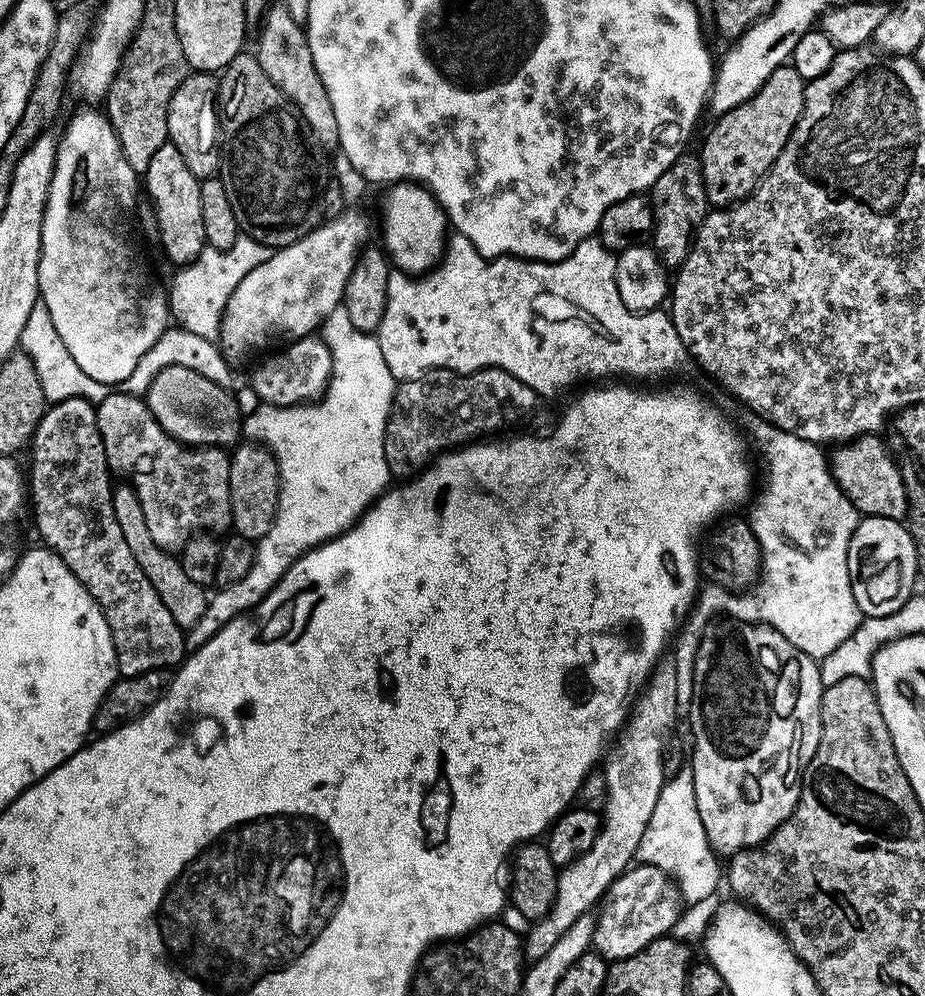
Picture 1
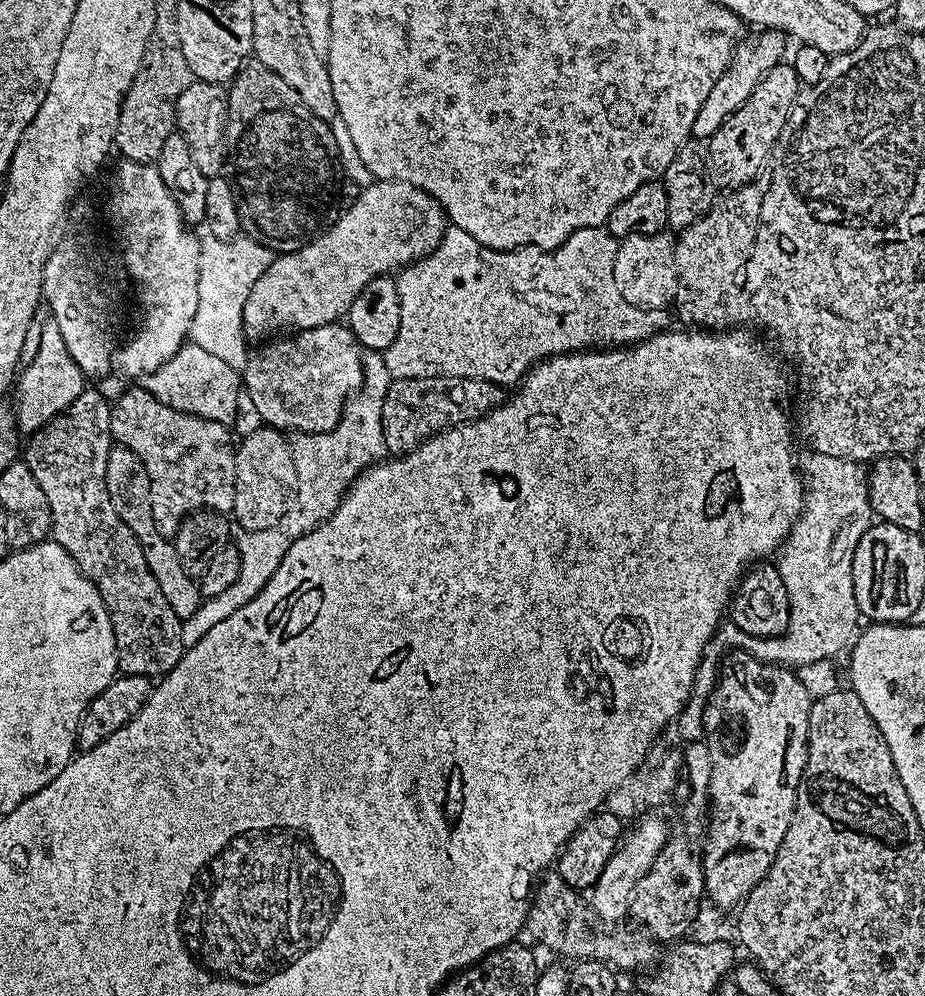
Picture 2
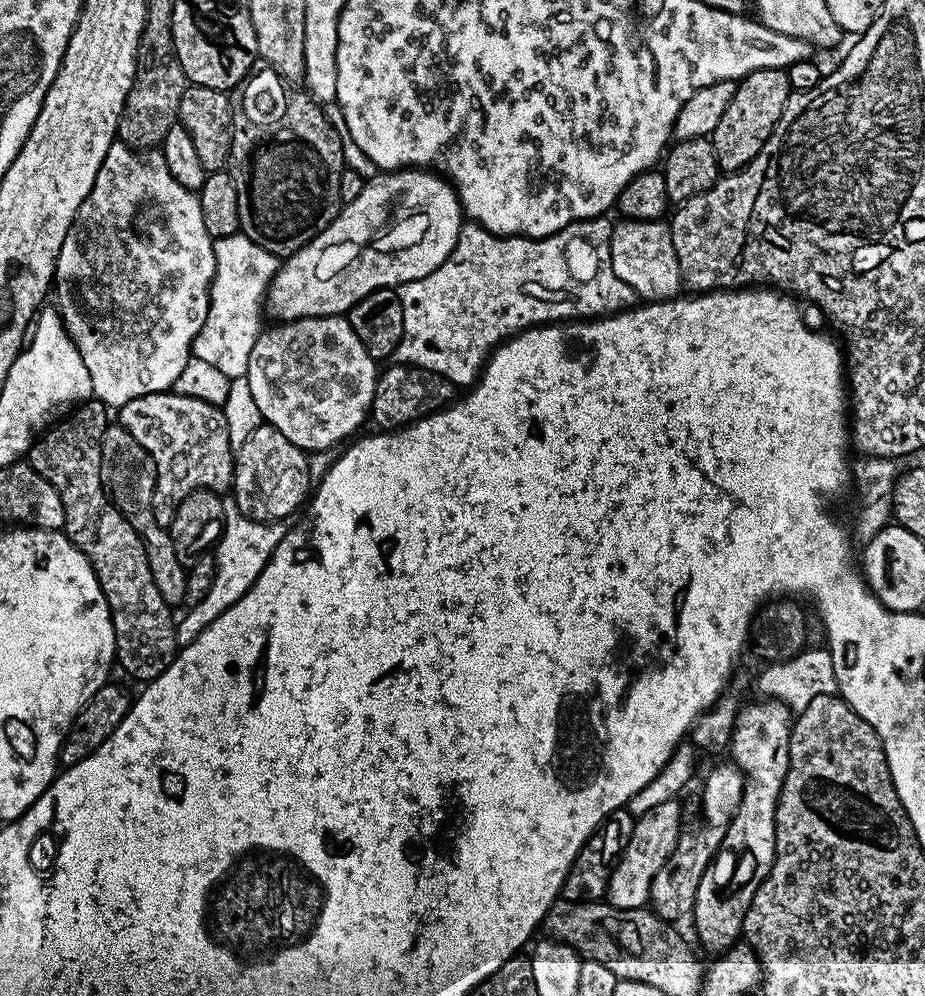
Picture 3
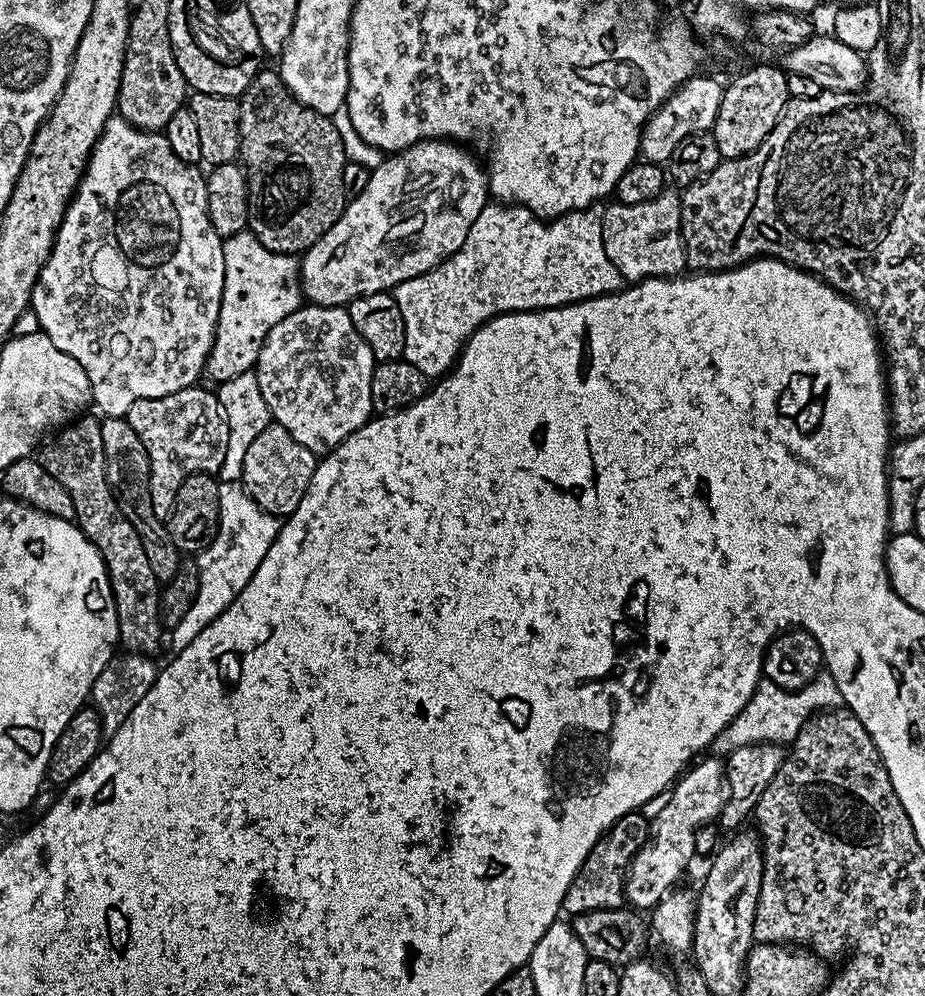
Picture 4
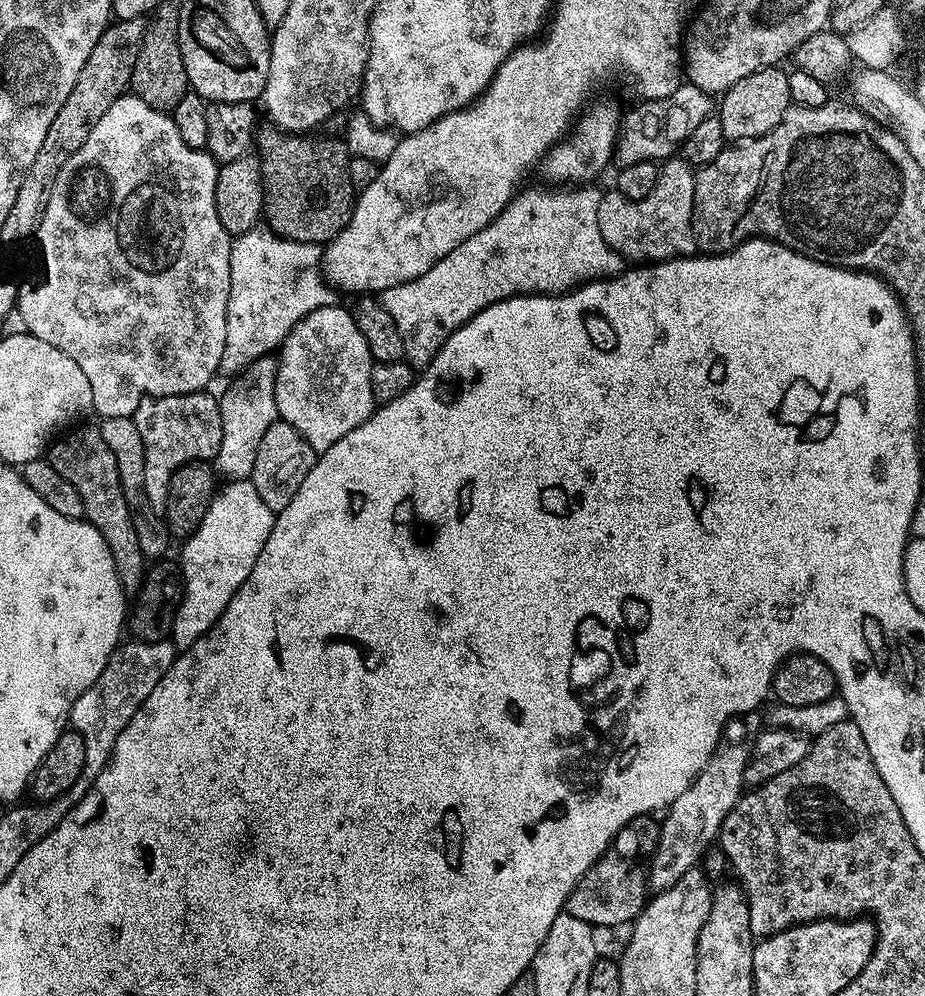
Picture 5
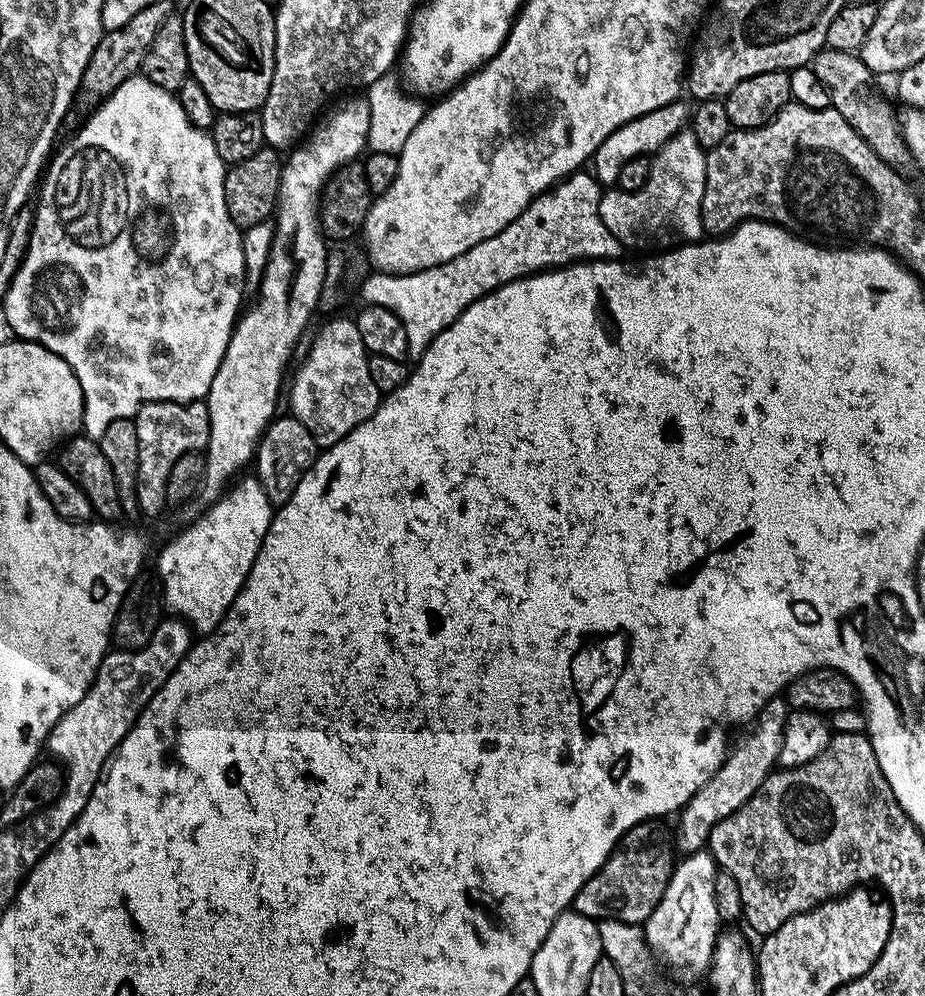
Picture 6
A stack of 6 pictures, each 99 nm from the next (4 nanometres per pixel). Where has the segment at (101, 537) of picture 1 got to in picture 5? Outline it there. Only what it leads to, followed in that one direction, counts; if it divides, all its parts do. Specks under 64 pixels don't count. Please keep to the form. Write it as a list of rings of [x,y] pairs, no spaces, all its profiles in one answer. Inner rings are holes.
[[[99,427],[75,428],[65,431],[49,447],[47,462],[54,466],[54,470],[58,470],[58,474],[62,474],[62,478],[66,478],[66,482],[70,482],[70,486],[74,486],[74,490],[78,490],[78,498],[82,498],[84,507],[83,519],[93,524],[102,534],[106,546],[110,546],[120,587],[125,593],[135,594],[144,580],[146,561],[142,546],[138,546],[138,534],[134,534],[132,515],[122,494],[116,459],[114,454],[110,454],[110,446],[102,442]]]

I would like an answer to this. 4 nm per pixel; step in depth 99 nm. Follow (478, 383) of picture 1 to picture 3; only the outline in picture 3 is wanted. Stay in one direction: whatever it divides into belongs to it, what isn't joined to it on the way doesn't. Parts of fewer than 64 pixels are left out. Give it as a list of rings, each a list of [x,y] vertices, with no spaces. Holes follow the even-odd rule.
[[[392,362],[388,366],[389,368],[385,372],[383,369],[377,375],[376,393],[372,399],[370,420],[371,423],[376,423],[377,429],[395,430],[406,424],[412,424],[431,412],[440,411],[457,395],[457,385],[451,384],[442,374],[425,368],[415,368],[412,364]]]

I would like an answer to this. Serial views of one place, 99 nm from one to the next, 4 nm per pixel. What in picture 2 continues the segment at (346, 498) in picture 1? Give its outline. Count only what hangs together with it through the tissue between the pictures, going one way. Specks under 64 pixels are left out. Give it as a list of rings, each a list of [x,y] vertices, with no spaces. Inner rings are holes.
[[[365,351],[364,382],[360,391],[355,393],[344,406],[339,422],[329,432],[301,432],[291,437],[290,443],[294,454],[294,470],[296,471],[296,491],[286,514],[270,530],[257,532],[241,531],[240,540],[235,541],[240,551],[242,566],[238,570],[238,578],[223,593],[214,598],[204,600],[194,614],[182,623],[182,642],[191,646],[211,630],[230,618],[234,610],[242,610],[250,598],[254,598],[270,582],[274,570],[286,558],[286,550],[292,543],[306,533],[314,531],[319,524],[324,524],[336,512],[344,495],[358,477],[367,468],[371,468],[385,455],[384,435],[382,434],[382,402],[388,393],[390,377],[384,365],[383,355],[379,352]]]

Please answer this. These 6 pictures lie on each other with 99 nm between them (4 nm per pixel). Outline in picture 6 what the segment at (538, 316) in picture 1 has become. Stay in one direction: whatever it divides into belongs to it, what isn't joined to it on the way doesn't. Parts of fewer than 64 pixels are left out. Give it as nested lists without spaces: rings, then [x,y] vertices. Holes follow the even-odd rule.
[[[577,170],[536,197],[522,210],[520,217],[498,235],[483,240],[458,258],[420,272],[372,274],[376,276],[364,284],[364,296],[368,299],[365,301],[377,308],[391,308],[404,324],[408,352],[423,353],[432,339],[468,305],[501,284],[573,262],[617,259],[622,246],[602,222],[601,195],[602,185],[595,175],[588,170]]]

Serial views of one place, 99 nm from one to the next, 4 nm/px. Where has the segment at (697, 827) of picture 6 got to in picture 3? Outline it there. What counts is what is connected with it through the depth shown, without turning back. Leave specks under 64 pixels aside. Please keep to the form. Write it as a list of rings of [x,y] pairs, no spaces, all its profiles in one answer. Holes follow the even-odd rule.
[[[674,799],[659,803],[654,809],[636,817],[634,834],[630,834],[630,842],[626,842],[626,850],[620,855],[619,862],[612,867],[612,877],[608,883],[608,895],[606,897],[607,903],[613,904],[616,908],[642,908],[651,901],[654,878],[658,874],[658,870],[662,870],[662,866],[666,866],[670,854],[680,840],[682,831],[681,807],[681,801]]]

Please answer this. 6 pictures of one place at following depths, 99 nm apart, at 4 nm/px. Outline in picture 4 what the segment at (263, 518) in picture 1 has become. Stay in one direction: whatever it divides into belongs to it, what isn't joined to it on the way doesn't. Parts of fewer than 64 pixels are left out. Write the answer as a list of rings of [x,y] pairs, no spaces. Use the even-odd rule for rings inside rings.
[[[271,422],[246,450],[241,481],[248,497],[260,509],[272,516],[286,518],[296,509],[298,502],[302,502],[317,463],[317,453],[306,450],[302,442],[294,442],[294,434],[290,434],[290,430]]]

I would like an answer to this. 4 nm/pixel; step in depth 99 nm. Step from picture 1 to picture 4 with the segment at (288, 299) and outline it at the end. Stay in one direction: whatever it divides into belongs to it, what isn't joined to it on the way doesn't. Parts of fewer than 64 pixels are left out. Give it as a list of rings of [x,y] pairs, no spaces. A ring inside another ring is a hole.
[[[423,140],[421,144],[403,148],[401,152],[385,155],[384,161],[369,171],[364,189],[345,203],[344,213],[337,218],[334,226],[330,226],[330,230],[326,230],[326,234],[322,234],[322,238],[318,238],[318,242],[314,242],[314,246],[310,246],[308,251],[303,253],[300,260],[300,287],[303,299],[327,308],[347,306],[360,296],[369,296],[375,292],[395,289],[396,285],[415,276],[426,274],[431,268],[437,268],[442,261],[453,256],[462,246],[462,242],[466,242],[466,234],[470,234],[470,226],[474,226],[474,218],[478,218],[478,214],[482,214],[484,205],[490,200],[487,171],[482,167],[481,161],[479,164],[467,150],[469,151],[467,147],[451,140]]]

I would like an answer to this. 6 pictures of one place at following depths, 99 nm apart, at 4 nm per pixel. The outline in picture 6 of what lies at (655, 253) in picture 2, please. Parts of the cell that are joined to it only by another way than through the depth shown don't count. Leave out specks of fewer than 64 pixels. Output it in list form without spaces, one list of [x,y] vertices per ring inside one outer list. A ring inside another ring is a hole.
[[[681,130],[676,136],[671,136],[668,141],[651,157],[650,178],[646,186],[637,192],[622,192],[608,190],[600,198],[600,217],[618,238],[618,242],[625,249],[645,248],[648,252],[659,254],[671,250],[681,244],[694,244],[705,239],[706,233],[702,226],[702,194],[706,190],[706,152],[694,138],[690,130]]]

